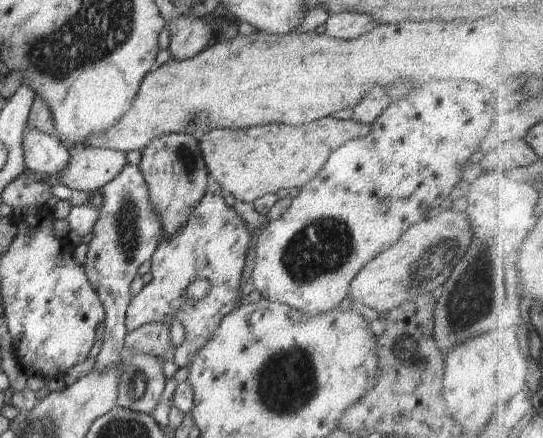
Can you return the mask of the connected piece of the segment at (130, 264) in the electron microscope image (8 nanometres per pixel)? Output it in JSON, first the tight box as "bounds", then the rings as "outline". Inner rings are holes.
{"bounds":[83,164,163,370],"outline":[[[126,164],[113,180],[105,183],[98,191],[103,202],[96,208],[98,219],[92,227],[93,237],[87,244],[88,252],[83,268],[105,310],[104,342],[94,367],[94,370],[104,370],[122,359],[124,339],[129,331],[125,325],[125,316],[132,298],[131,283],[138,275],[138,267],[154,255],[163,237],[163,227],[160,214],[149,198],[145,179],[137,165]]]}

